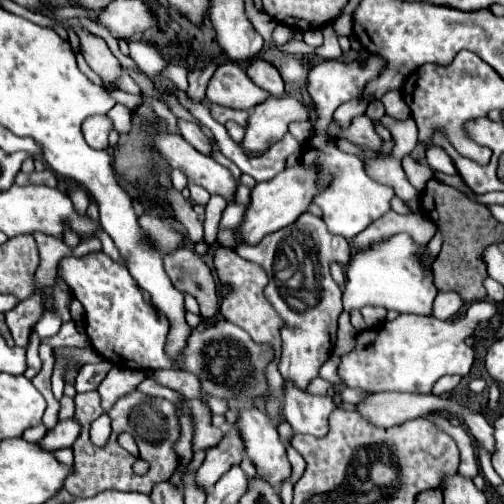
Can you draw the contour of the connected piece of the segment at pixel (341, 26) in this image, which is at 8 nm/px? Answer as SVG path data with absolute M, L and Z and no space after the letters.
M341 15L337 21L334 22L334 29L337 36L350 36L353 32L353 20L351 15Z

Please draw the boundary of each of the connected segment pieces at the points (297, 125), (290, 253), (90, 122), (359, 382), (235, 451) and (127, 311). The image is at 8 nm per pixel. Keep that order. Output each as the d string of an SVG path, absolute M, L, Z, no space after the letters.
M292 121L288 125L288 131L294 133L300 143L304 143L310 137L310 133L312 133L312 123L310 121Z
M302 213L298 221L292 225L266 235L258 245L238 245L238 255L260 265L268 273L268 285L264 289L266 299L276 309L276 313L282 317L284 327L280 329L282 335L282 357L280 357L280 373L284 381L294 381L300 389L306 389L310 379L318 377L320 365L330 357L332 347L336 343L336 327L338 327L338 315L342 313L342 289L334 283L330 277L330 265L332 263L346 263L350 261L350 245L344 237L332 235L324 221L312 213Z
M96 115L84 121L82 131L92 149L106 149L108 147L108 131L112 129L110 121L104 115Z
M484 299L468 305L468 315L456 321L440 321L436 317L400 315L394 321L386 321L386 327L366 329L356 335L354 349L340 357L338 377L346 387L362 389L366 393L400 391L400 393L432 393L434 383L442 375L470 373L474 353L466 345L466 337L474 327L490 319L498 311L498 305Z
M232 427L226 437L212 449L208 449L204 463L194 475L196 487L208 491L232 465L238 465L244 455L244 443L238 435L238 431Z
M104 251L84 257L66 257L60 261L60 277L70 285L74 297L84 307L86 335L102 359L116 367L152 371L170 367L164 353L168 319L152 305L148 293L140 289L134 277Z

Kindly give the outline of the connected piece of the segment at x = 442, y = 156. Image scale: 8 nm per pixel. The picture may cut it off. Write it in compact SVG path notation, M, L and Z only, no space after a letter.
M428 149L426 151L426 159L428 159L428 165L438 171L438 173L446 173L446 175L456 175L456 167L452 163L452 159L448 157L448 153L444 149Z

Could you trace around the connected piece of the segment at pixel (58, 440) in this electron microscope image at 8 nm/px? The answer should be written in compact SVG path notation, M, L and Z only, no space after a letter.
M66 419L66 421L58 421L58 425L54 429L50 429L42 441L38 441L40 447L46 447L50 453L54 453L56 449L66 449L72 447L72 443L76 441L80 433L80 425L74 419Z

